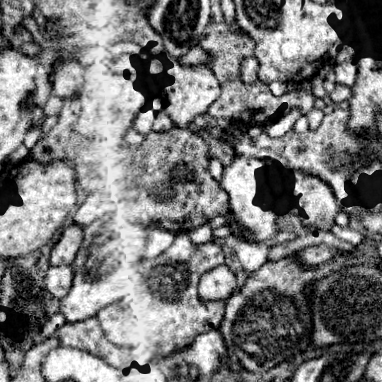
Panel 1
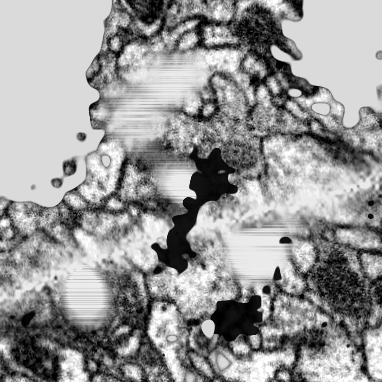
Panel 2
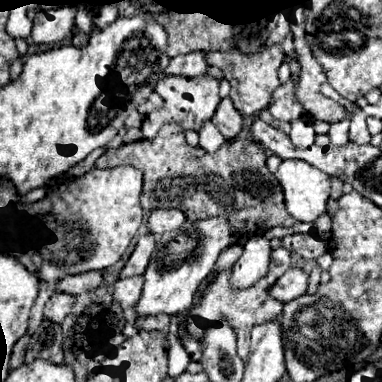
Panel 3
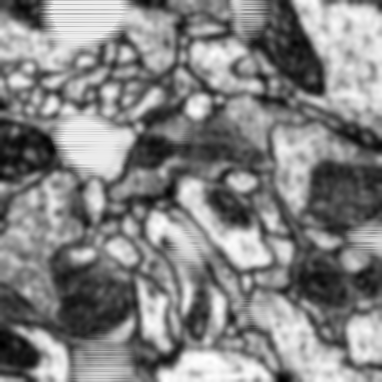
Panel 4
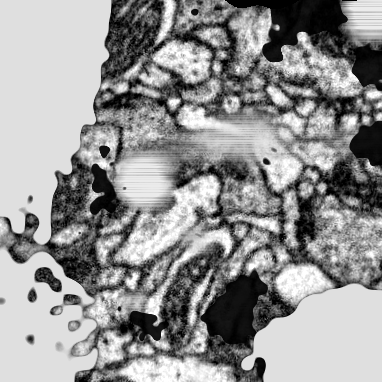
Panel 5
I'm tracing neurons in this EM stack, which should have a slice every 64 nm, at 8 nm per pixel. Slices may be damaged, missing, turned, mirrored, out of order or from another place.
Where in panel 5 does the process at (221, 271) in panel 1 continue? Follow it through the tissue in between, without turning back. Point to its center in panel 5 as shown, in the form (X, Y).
(263, 260)

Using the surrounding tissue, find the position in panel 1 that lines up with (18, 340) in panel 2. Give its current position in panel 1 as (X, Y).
(358, 345)

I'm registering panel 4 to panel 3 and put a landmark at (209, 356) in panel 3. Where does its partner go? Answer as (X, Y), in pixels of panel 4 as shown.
(212, 321)

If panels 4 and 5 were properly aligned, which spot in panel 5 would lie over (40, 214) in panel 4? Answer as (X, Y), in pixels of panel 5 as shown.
(341, 239)

